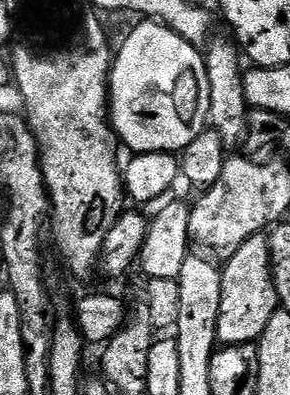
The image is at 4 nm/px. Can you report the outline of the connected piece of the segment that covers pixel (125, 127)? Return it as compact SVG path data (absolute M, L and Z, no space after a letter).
M154 20L140 21L140 26L135 26L127 34L123 47L118 47L111 63L111 76L109 79L109 121L117 135L118 141L123 142L135 154L148 154L149 152L182 152L186 146L193 144L197 136L208 129L211 117L209 116L209 76L207 75L207 63L200 47L189 44L177 32L173 32L162 22Z

